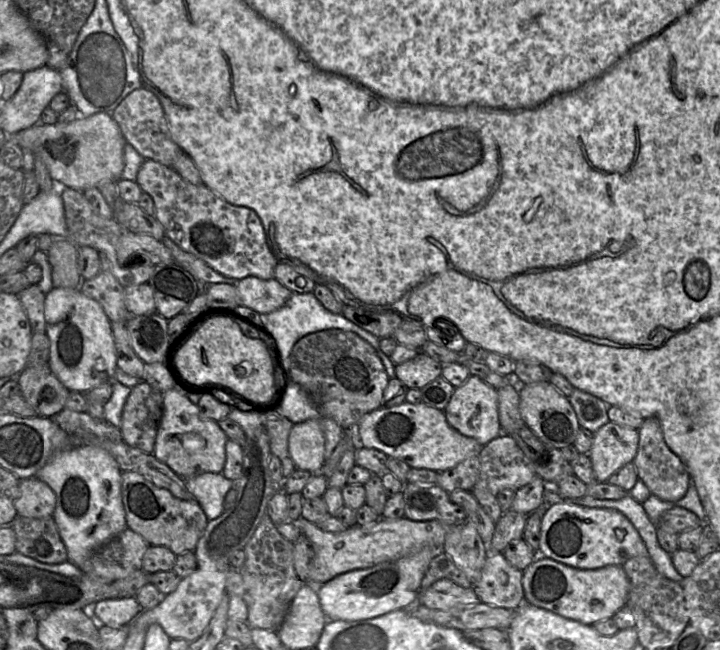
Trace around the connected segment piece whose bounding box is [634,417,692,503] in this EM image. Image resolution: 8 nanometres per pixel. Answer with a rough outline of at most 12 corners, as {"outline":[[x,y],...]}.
{"outline":[[643,418],[634,464],[650,494],[677,502],[692,483],[666,445]]}

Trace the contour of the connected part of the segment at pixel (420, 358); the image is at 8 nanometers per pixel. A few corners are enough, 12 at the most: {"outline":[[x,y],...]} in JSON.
{"outline":[[419,352],[395,365],[408,389],[421,389],[442,373],[442,364]]}

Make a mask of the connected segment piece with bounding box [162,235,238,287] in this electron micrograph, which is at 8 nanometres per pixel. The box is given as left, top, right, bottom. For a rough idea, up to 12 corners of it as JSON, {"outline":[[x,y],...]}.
{"outline":[[166,235],[162,242],[175,264],[202,285],[238,280],[215,271],[203,260],[182,250]]}

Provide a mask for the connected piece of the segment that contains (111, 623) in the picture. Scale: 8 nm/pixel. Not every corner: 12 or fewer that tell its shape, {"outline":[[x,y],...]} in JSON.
{"outline":[[135,597],[105,599],[99,625],[129,625],[143,611]]}

